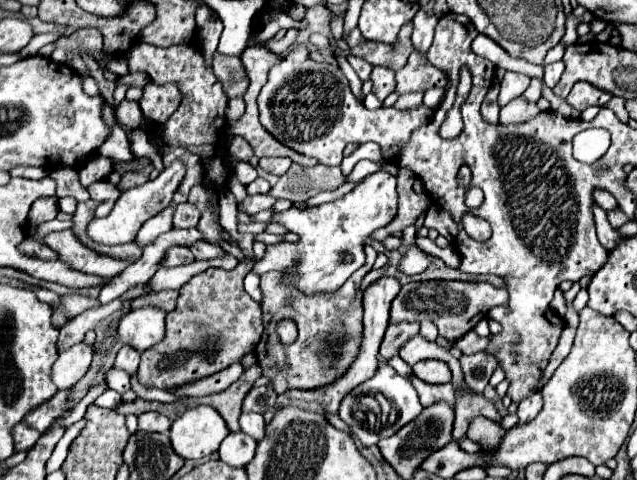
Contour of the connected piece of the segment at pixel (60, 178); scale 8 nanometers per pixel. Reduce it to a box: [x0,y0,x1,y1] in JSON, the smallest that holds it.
[48,166,90,202]

